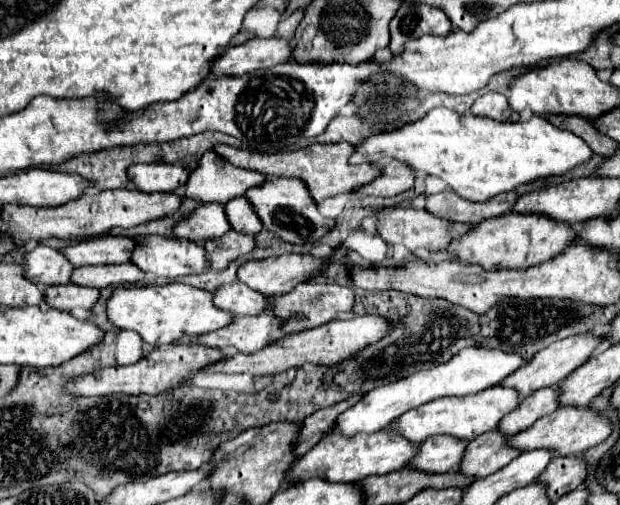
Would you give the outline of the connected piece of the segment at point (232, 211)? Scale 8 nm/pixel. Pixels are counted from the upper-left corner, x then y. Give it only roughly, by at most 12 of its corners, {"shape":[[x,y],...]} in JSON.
{"shape":[[245,197],[225,203],[233,231],[255,235],[261,219]]}

